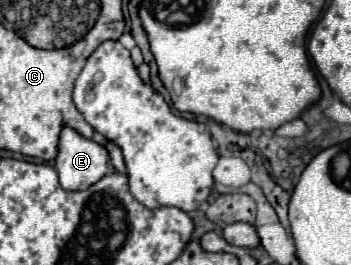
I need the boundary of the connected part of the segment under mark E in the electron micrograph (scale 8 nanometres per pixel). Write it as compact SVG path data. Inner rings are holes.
M62 129L54 167L66 191L84 191L108 173L110 155L102 145L80 137L74 129Z

